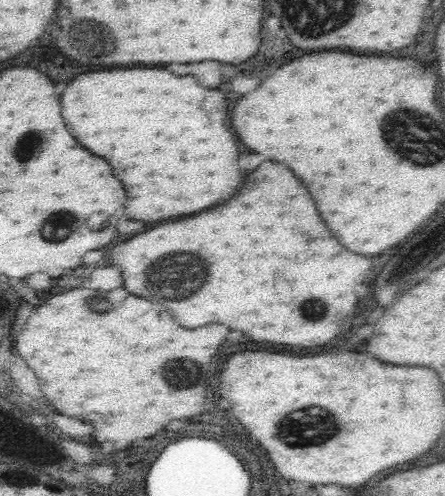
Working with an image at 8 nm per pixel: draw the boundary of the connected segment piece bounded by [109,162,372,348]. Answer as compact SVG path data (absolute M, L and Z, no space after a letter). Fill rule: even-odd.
M264 162L252 174L270 176L250 176L228 202L132 236L112 250L109 262L122 273L123 287L130 294L166 306L182 328L216 322L230 330L242 330L256 342L302 348L326 344L342 332L342 324L354 314L358 298L352 292L358 278L372 268L372 260L346 250L332 236L314 208L314 198L288 168Z

